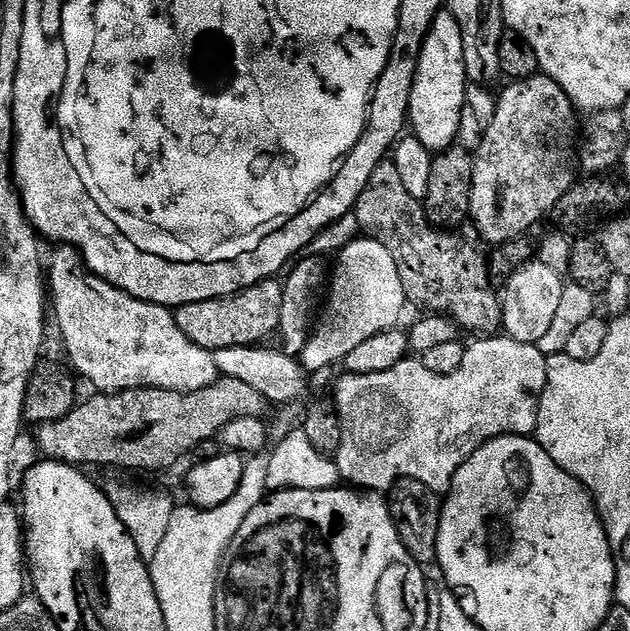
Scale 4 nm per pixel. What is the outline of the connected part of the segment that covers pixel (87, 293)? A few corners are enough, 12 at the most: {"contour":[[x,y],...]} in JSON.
{"contour":[[60,246],[46,268],[67,359],[104,394],[197,392],[215,355],[173,309]]}

